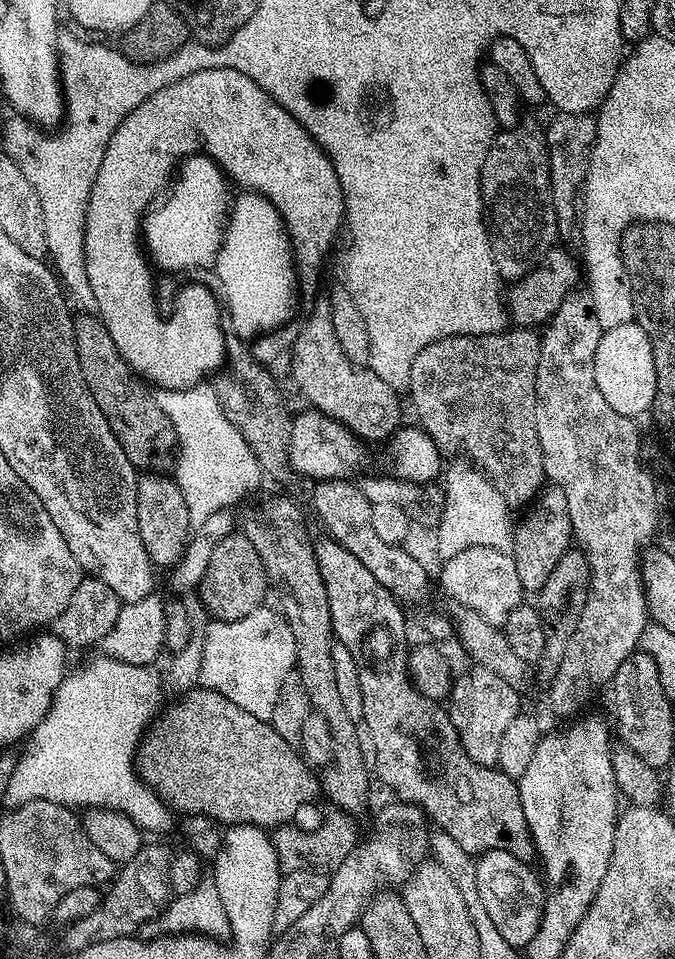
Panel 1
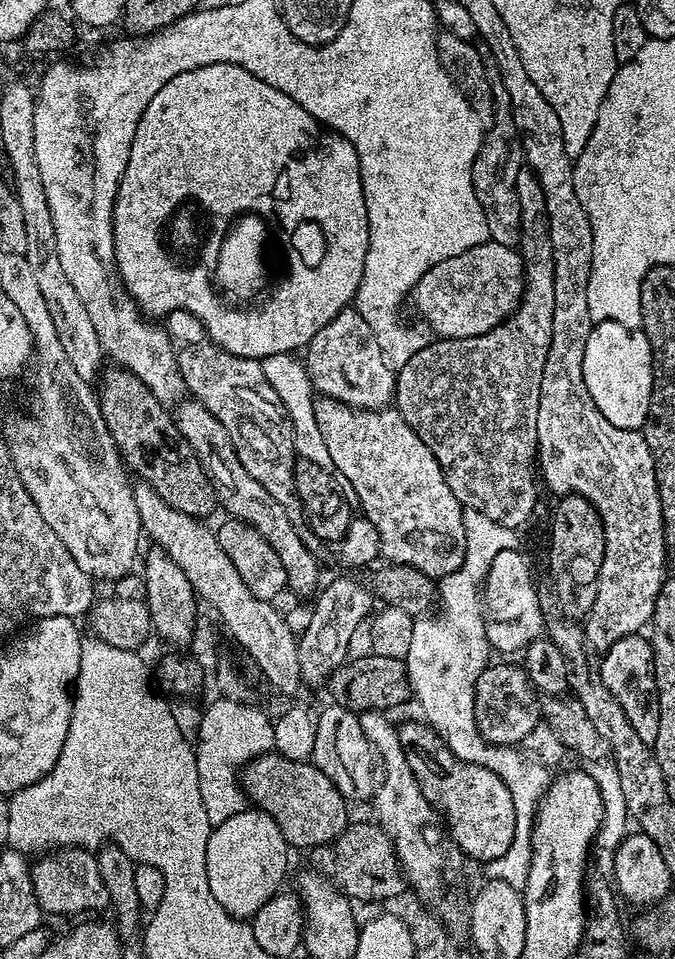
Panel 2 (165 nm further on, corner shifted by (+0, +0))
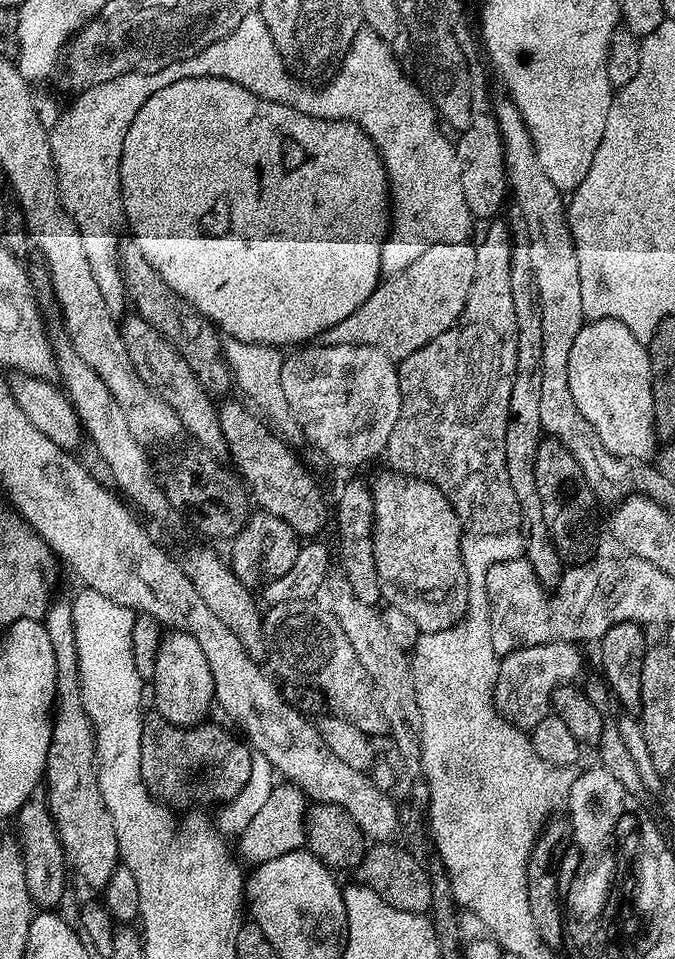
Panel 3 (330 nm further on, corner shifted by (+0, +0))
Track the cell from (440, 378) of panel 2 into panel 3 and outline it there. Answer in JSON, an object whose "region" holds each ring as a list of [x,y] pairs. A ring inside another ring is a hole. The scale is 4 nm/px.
{"region":[[[497,218],[487,225],[484,232],[484,241],[475,245],[476,266],[474,270],[474,282],[470,286],[470,294],[466,298],[464,312],[457,323],[450,330],[438,334],[426,346],[414,350],[404,360],[399,361],[400,393],[402,394],[402,406],[398,410],[398,422],[394,422],[394,430],[388,439],[386,457],[387,467],[393,472],[405,476],[417,476],[420,480],[428,480],[451,502],[452,508],[458,514],[461,525],[467,526],[472,532],[482,534],[502,534],[503,532],[516,532],[520,526],[520,503],[514,498],[514,486],[510,486],[510,474],[506,474],[506,422],[510,414],[510,390],[514,387],[514,376],[518,366],[518,338],[516,330],[516,315],[514,314],[514,298],[510,290],[510,258],[512,257],[512,233],[507,223]]]}

